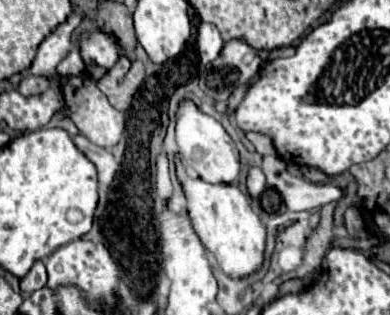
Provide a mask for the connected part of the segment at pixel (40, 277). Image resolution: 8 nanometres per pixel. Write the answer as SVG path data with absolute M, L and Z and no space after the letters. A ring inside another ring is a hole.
M38 260L38 262L34 262L34 266L30 268L30 272L28 272L24 278L20 278L20 290L26 292L26 294L32 294L32 292L36 292L36 290L40 290L40 288L44 288L44 286L46 286L46 268L44 268L44 264Z

